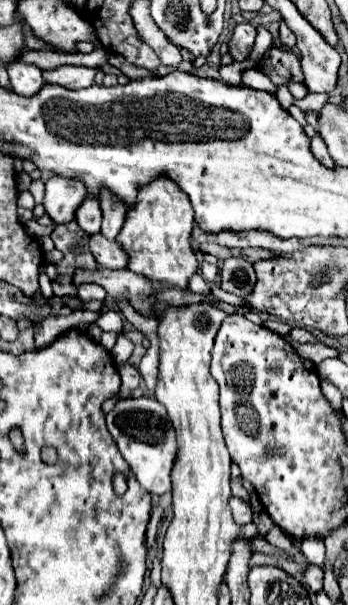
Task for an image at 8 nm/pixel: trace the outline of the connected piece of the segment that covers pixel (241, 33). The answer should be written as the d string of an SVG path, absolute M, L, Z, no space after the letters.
M238 23L234 27L234 33L232 33L232 39L230 39L230 53L234 57L234 61L242 63L246 61L246 57L250 55L252 47L254 47L254 39L256 39L256 27L252 23Z

